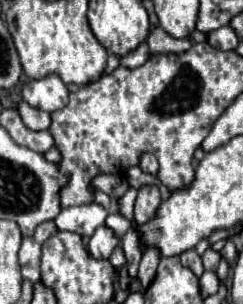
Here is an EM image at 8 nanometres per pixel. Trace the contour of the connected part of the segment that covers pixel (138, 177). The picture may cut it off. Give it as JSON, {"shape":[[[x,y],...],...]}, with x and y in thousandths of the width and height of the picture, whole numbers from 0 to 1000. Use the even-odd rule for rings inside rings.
{"shape":[[[543,546],[543,553],[527,553],[527,566],[519,566],[519,586],[527,586],[527,599],[535,599],[535,612],[593,612],[593,605],[642,605],[650,618],[658,618],[658,632],[667,632],[667,658],[683,658],[691,645],[700,645],[700,625],[642,586],[642,579],[617,579],[617,572],[601,572],[601,566],[584,566],[568,546]]]}

